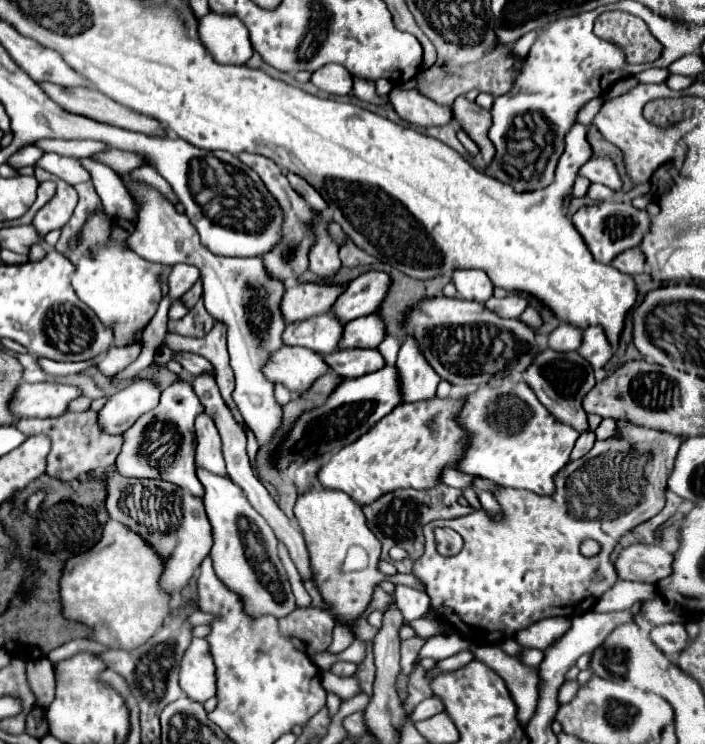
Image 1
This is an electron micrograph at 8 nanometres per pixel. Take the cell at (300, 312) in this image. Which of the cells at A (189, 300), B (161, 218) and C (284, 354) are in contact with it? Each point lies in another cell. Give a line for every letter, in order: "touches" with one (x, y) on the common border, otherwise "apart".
A: apart
B: touches (279, 308)
C: apart

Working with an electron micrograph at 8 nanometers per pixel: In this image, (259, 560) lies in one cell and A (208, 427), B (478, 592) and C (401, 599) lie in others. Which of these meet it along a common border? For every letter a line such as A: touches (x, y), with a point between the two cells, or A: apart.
A: touches (213, 472)
B: apart
C: apart

